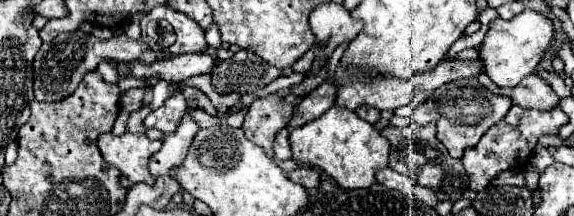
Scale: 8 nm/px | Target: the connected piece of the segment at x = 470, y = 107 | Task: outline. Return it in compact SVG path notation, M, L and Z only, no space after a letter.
M468 78L468 80L456 80L450 84L440 86L432 98L428 98L424 104L420 104L414 110L412 120L418 126L426 126L428 122L436 124L436 138L446 146L448 154L452 158L462 158L462 152L470 146L476 146L478 140L486 134L486 130L490 126L494 126L500 118L504 118L504 114L510 110L512 100L506 96L496 96L490 90L486 90L484 86L480 86L480 82L476 78Z

